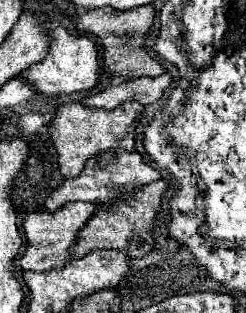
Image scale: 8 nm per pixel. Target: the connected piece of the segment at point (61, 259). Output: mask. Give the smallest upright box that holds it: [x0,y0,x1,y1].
[19,202,95,272]

